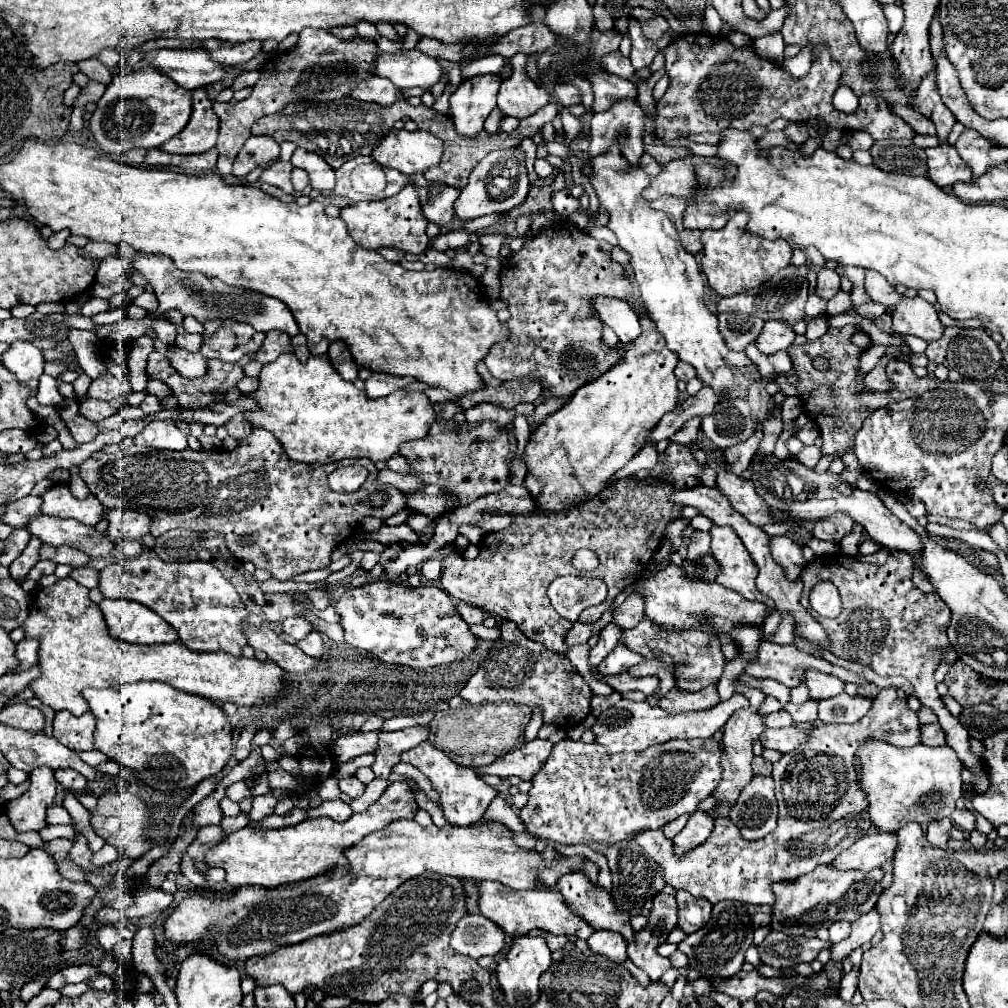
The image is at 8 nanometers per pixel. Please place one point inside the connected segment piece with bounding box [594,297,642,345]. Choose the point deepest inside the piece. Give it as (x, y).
(617, 314)

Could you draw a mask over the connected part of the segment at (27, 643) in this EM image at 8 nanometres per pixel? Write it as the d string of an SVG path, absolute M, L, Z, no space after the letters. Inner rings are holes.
M24 637L20 643L18 643L18 649L16 649L16 657L20 661L20 667L14 669L14 671L22 671L22 669L30 669L32 665L36 665L36 657L38 657L38 639L28 639Z

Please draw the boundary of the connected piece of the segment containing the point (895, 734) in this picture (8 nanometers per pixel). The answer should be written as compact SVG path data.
M882 689L874 697L870 711L852 725L816 727L806 743L774 763L772 777L776 781L780 815L776 831L764 839L746 841L728 817L720 817L704 845L688 851L680 859L674 857L674 843L662 829L642 831L636 843L664 869L668 885L688 891L694 899L706 899L710 903L734 899L752 905L772 905L772 883L794 881L818 865L832 863L838 853L870 831L866 797L858 791L854 771L854 751L868 737L886 739L886 743L894 743L896 747L914 747L920 743L920 721L906 705L906 693L902 689Z

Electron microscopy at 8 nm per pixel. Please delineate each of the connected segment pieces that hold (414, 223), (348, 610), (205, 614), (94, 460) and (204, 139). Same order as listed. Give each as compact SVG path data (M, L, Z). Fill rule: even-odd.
M406 185L398 195L382 199L382 201L368 201L368 203L354 203L340 211L340 219L346 223L350 237L356 241L356 245L376 251L380 247L396 247L408 253L422 253L430 239L426 237L426 219L422 215L422 207L418 201L418 193L412 185Z
M396 581L366 583L362 587L346 591L342 595L342 599L338 601L336 611L340 615L340 625L344 627L346 643L368 651L370 655L374 655L376 659L380 659L384 663L406 665L412 669L430 669L430 667L440 667L440 665L460 661L466 655L474 653L474 649L478 647L476 635L470 631L466 621L456 611L456 601L444 589L440 589L436 585L408 587L408 585L396 583Z
M144 551L140 557L104 567L100 571L98 589L104 597L130 599L150 607L178 631L180 641L192 651L226 651L242 655L240 649L246 645L246 637L238 625L248 617L248 611L234 587L212 563L166 563L158 559L154 551Z
M252 431L244 441L240 441L238 449L226 451L226 449L212 449L212 451L154 451L150 447L130 447L120 449L118 453L94 453L90 459L86 459L80 465L80 477L88 485L90 493L100 499L100 503L106 509L114 507L128 507L134 511L146 511L152 517L152 531L156 531L154 537L160 537L168 529L174 527L186 527L190 531L218 531L226 539L226 549L238 559L238 561L252 561L256 569L266 569L274 579L288 581L294 575L326 569L330 563L332 549L342 541L354 535L360 527L360 521L366 515L376 515L380 519L392 517L402 511L402 491L398 491L392 485L380 485L376 481L378 469L370 459L358 459L360 465L368 469L366 483L350 493L340 495L336 491L330 491L328 487L328 475L344 465L354 465L352 459L344 459L342 463L328 463L328 465L308 465L298 463L292 459L286 459L286 453L282 451L282 445L270 431ZM372 493L386 493L388 501L382 507L374 507L370 503ZM242 535L252 537L252 545L240 547L238 539Z
M206 89L194 91L194 109L190 123L160 149L176 155L198 155L206 153L216 145L218 117L212 111L212 101L206 97Z

